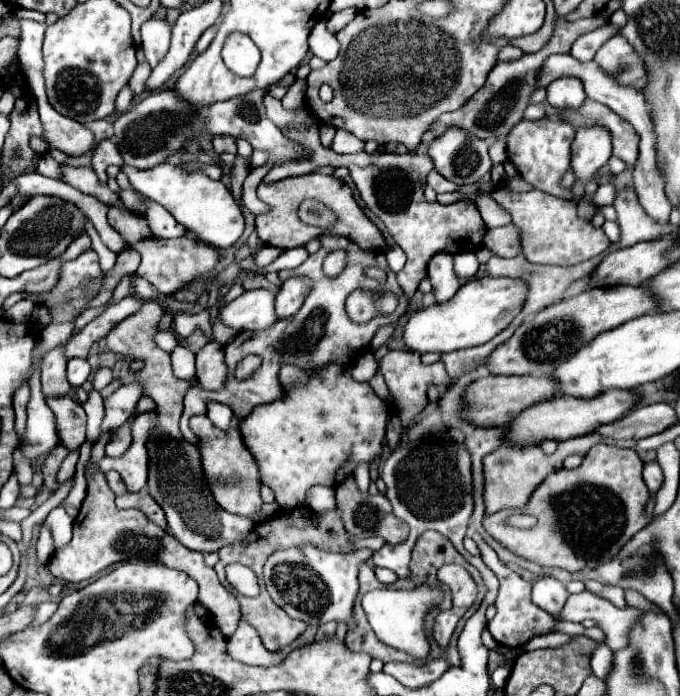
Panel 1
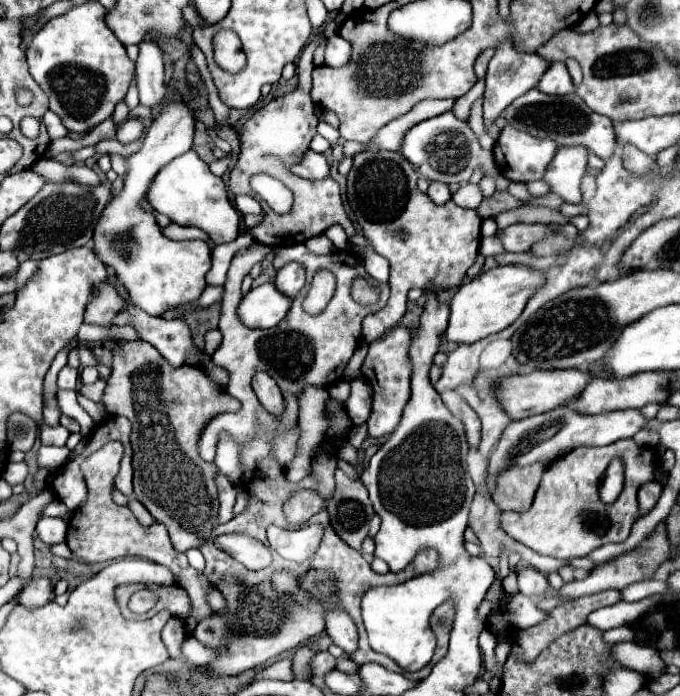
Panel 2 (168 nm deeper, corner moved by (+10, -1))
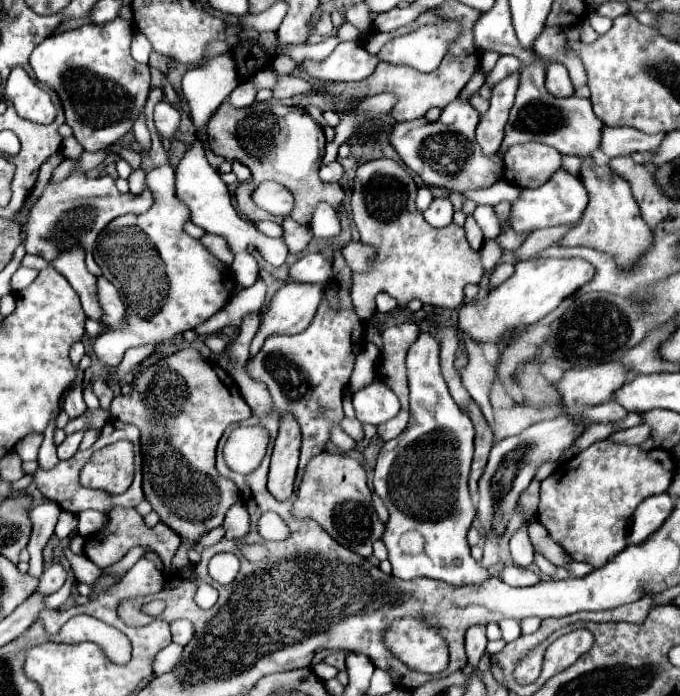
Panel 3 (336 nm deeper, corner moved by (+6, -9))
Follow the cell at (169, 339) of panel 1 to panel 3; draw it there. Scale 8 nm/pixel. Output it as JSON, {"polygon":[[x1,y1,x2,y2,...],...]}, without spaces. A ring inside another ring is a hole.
{"polygon":[[50,422,48,430,44,432,44,442,40,446,40,452,38,452,38,464,40,468,48,470,52,466,58,464,58,456,56,456,56,444,52,440,52,434,54,434,54,422]]}

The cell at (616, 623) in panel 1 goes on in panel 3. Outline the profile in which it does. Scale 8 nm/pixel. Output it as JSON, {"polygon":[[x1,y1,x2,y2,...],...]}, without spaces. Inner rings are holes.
{"polygon":[[504,620,498,626,500,626,502,638,506,642,512,642,512,640,516,640,520,636,520,622,516,622,516,620]]}

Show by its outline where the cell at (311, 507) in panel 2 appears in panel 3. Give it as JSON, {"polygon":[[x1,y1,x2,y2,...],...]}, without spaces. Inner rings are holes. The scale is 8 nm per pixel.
{"polygon":[[322,452,306,464,298,500,292,514,298,518,314,518,338,544,354,550,362,558,372,556,372,544,384,534,384,524,372,506,372,492,366,482,364,466,348,454]]}

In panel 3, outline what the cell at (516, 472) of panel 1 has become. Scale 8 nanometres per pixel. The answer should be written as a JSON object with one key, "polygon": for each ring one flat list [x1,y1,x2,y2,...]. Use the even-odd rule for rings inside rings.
{"polygon":[[532,480,530,486,522,492,520,496,520,506,526,514,526,522,532,520,532,516,536,516,536,508,538,508,538,490,540,490,540,482,538,480]]}

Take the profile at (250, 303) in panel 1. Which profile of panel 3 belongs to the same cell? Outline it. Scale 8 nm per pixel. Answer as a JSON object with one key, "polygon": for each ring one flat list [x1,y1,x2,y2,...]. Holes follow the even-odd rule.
{"polygon":[[286,282,272,298,270,302,270,308,266,312,266,316,262,318,262,324,260,324,260,330,256,332,254,340,252,340,252,346,250,346,250,356,256,356,258,350,262,348,264,340,272,334,298,334,302,332,314,318,316,314,316,308,318,304,322,302,324,298,324,286,320,284,302,284,302,282]]}

